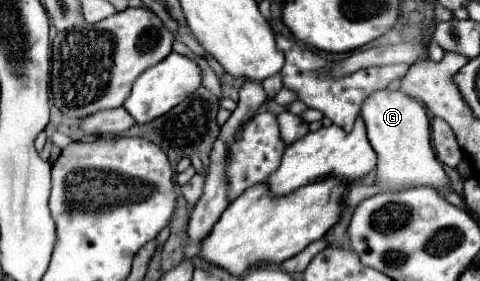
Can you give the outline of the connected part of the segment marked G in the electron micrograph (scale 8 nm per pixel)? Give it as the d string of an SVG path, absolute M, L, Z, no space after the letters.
M376 90L362 104L362 116L368 128L368 140L378 158L378 184L386 192L398 192L410 186L434 186L440 194L450 186L442 164L438 162L430 144L430 124L422 102L404 94L402 90Z

